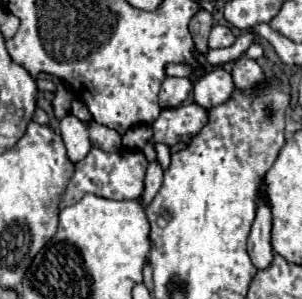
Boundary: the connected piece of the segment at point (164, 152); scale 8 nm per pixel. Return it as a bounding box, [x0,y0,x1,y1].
[155,143,171,169]

